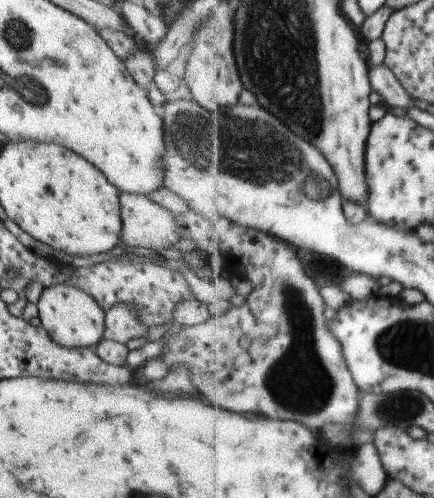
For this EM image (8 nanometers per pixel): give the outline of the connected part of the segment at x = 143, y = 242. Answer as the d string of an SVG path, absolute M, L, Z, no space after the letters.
M120 192L119 199L122 219L120 238L126 246L160 251L172 248L181 239L176 216L170 210L152 202L148 195Z

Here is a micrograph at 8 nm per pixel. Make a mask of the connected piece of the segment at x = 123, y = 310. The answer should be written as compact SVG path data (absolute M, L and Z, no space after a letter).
M114 304L105 311L103 338L125 344L132 338L147 336L148 327L144 326L128 304Z

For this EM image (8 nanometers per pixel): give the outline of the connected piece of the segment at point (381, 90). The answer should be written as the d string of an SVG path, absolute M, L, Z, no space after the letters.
M386 63L382 66L369 65L372 86L382 96L382 101L392 108L408 109L416 106L416 98L411 97L402 81Z

